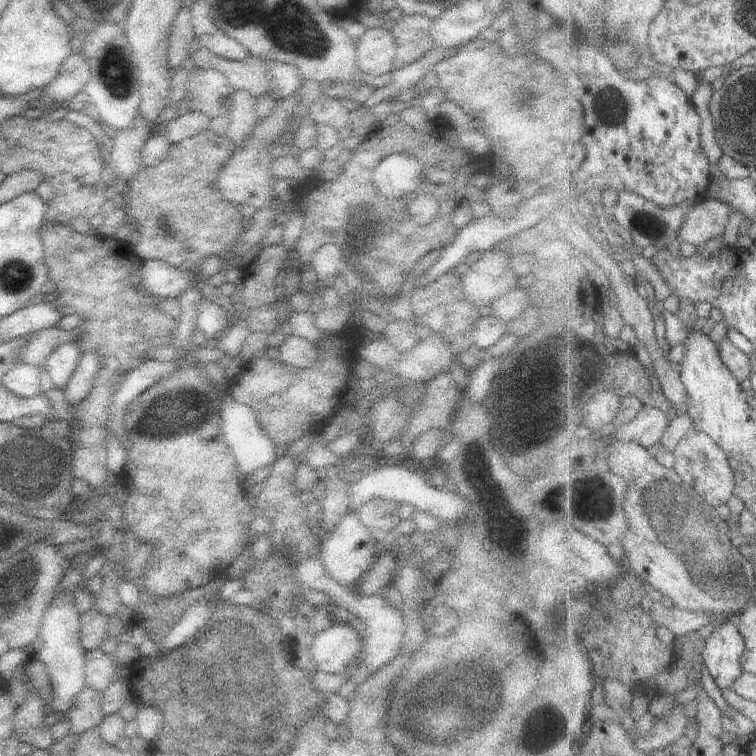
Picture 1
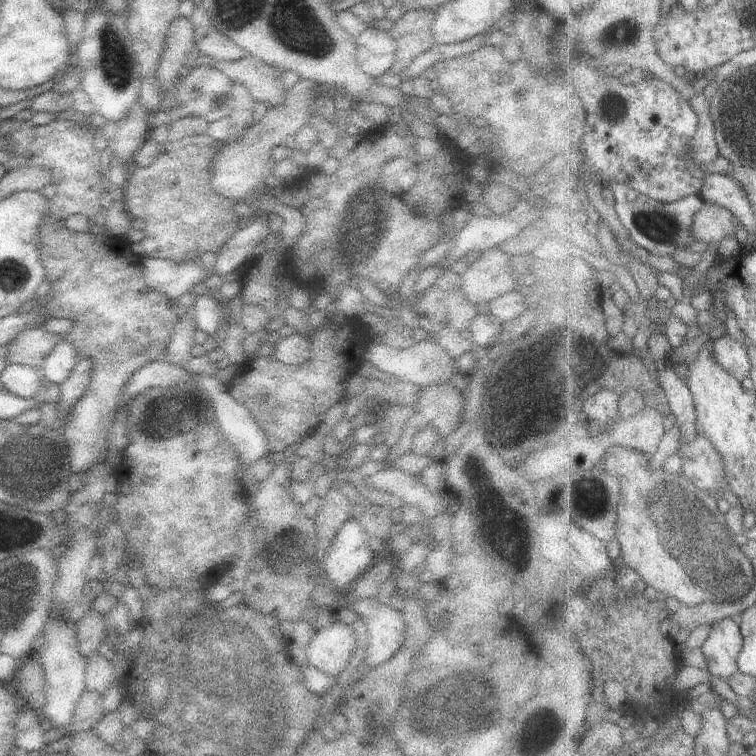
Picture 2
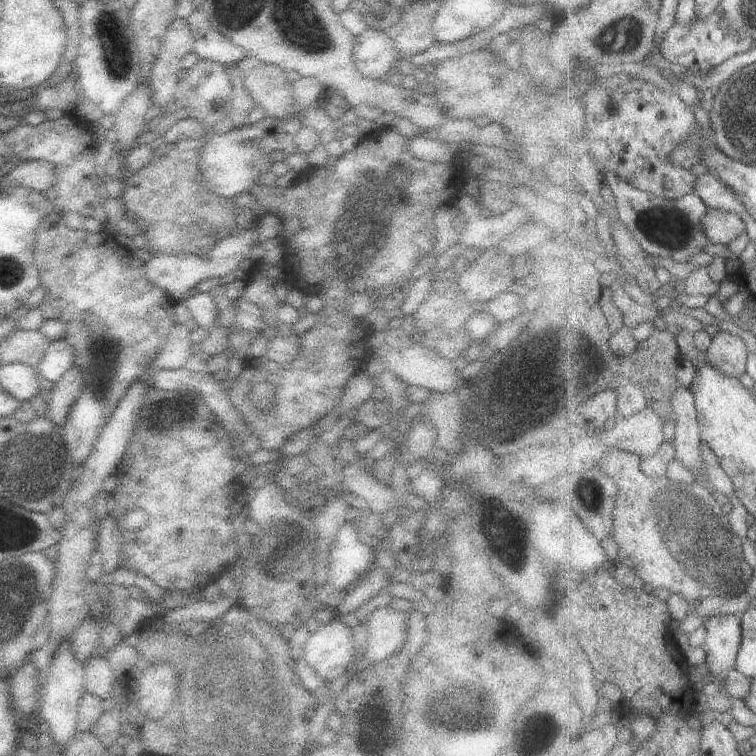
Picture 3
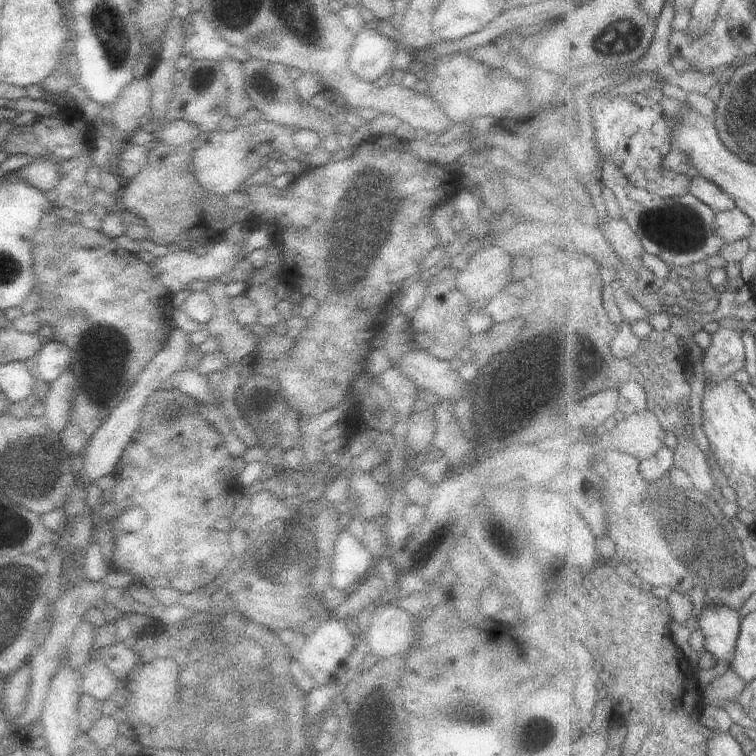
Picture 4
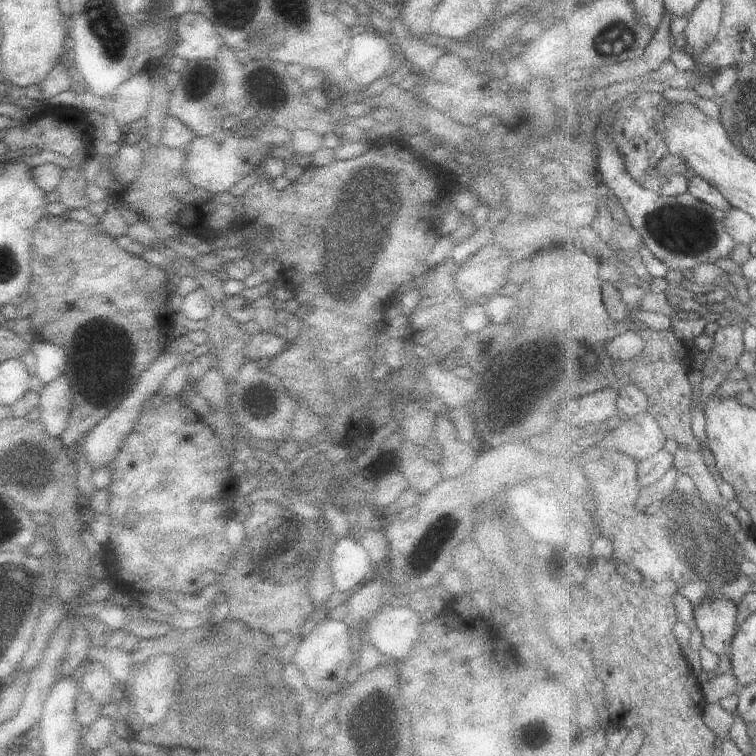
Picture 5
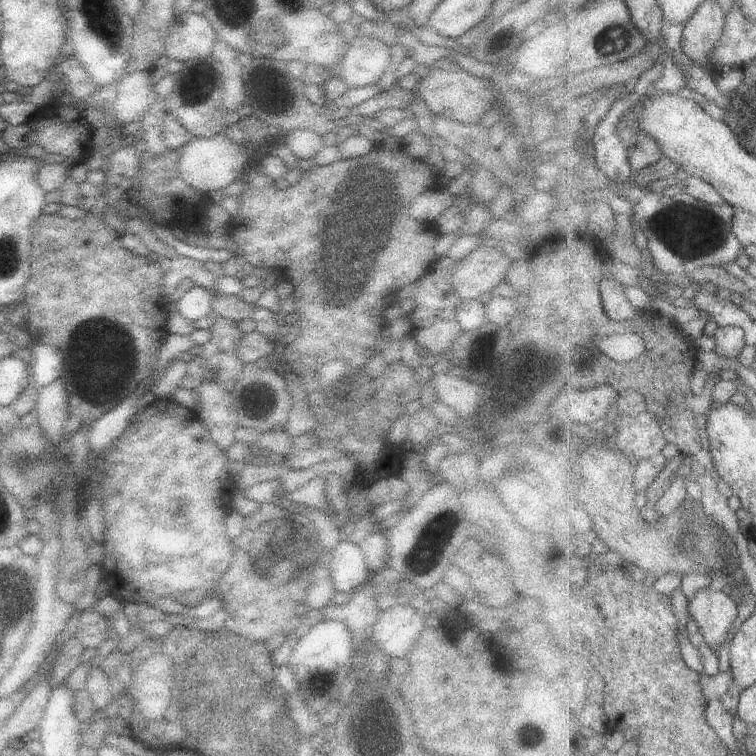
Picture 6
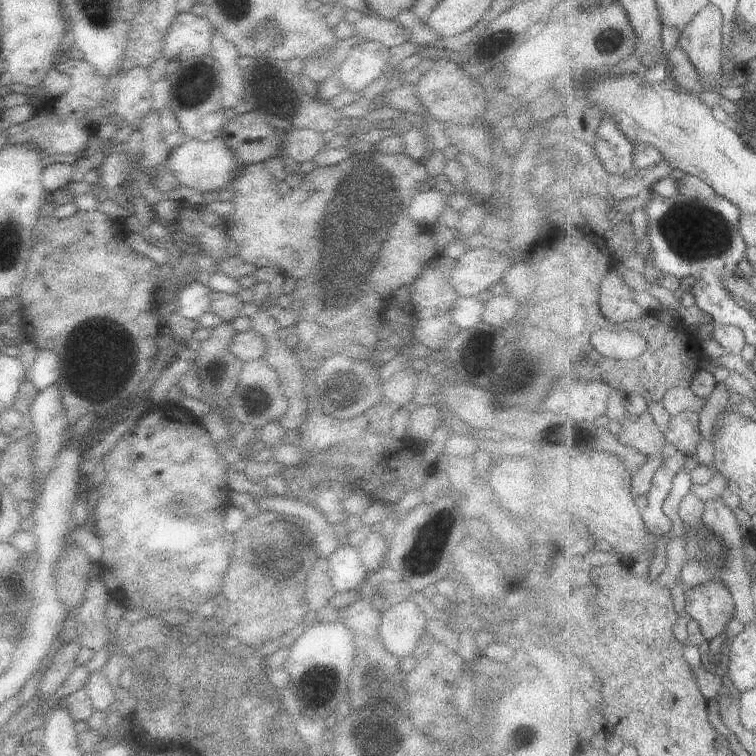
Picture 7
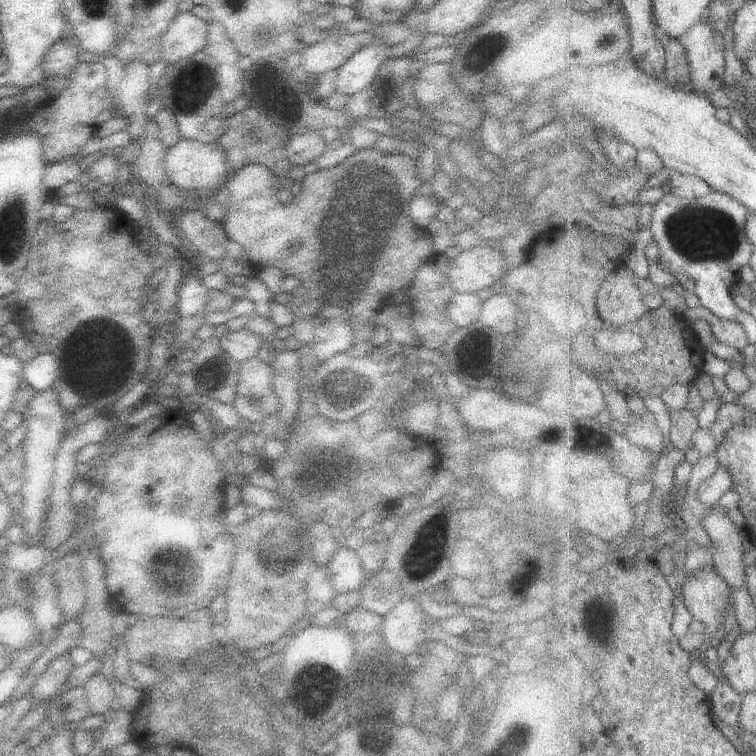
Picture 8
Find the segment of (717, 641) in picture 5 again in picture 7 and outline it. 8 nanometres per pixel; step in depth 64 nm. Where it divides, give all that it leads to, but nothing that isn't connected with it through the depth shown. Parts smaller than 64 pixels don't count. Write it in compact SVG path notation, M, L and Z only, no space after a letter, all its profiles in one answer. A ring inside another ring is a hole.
M716 571L707 580L685 589L685 610L699 624L700 632L712 642L734 617L735 601Z

